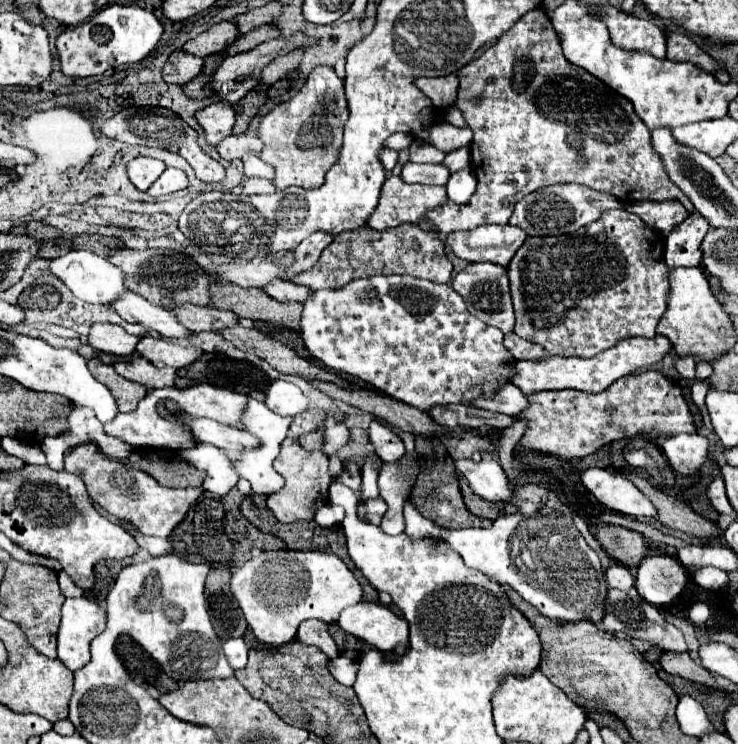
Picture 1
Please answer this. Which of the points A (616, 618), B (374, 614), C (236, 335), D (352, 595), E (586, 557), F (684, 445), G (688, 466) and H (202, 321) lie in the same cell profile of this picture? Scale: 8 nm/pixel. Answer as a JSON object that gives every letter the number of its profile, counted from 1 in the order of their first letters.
{"A":1,"B":2,"C":3,"D":4,"E":5,"F":6,"G":6,"H":7}

